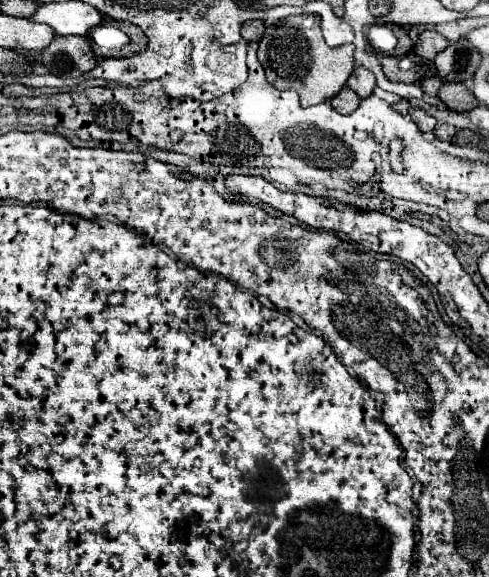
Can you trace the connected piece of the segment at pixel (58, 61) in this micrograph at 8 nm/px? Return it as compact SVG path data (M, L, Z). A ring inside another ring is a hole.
M54 36L50 46L42 50L40 62L50 74L68 78L80 78L96 66L96 58L86 36Z

